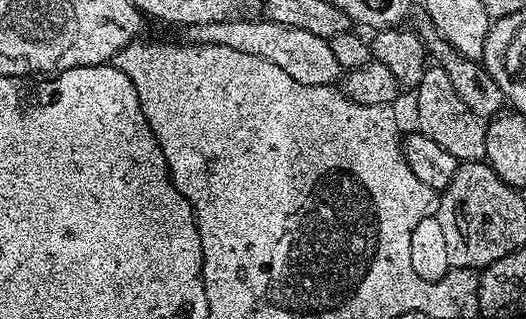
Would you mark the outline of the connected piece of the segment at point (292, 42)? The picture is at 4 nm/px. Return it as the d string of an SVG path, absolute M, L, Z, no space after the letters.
M237 16L214 24L194 24L187 27L187 41L197 46L218 44L226 48L235 48L238 52L247 52L249 56L258 56L262 60L270 60L270 64L278 64L286 76L298 80L298 84L307 86L332 86L341 77L342 71L338 60L334 60L334 52L330 52L330 41L322 36L314 36L314 32L302 32L302 28L290 28L290 24L271 22L266 16L260 18L244 18Z

